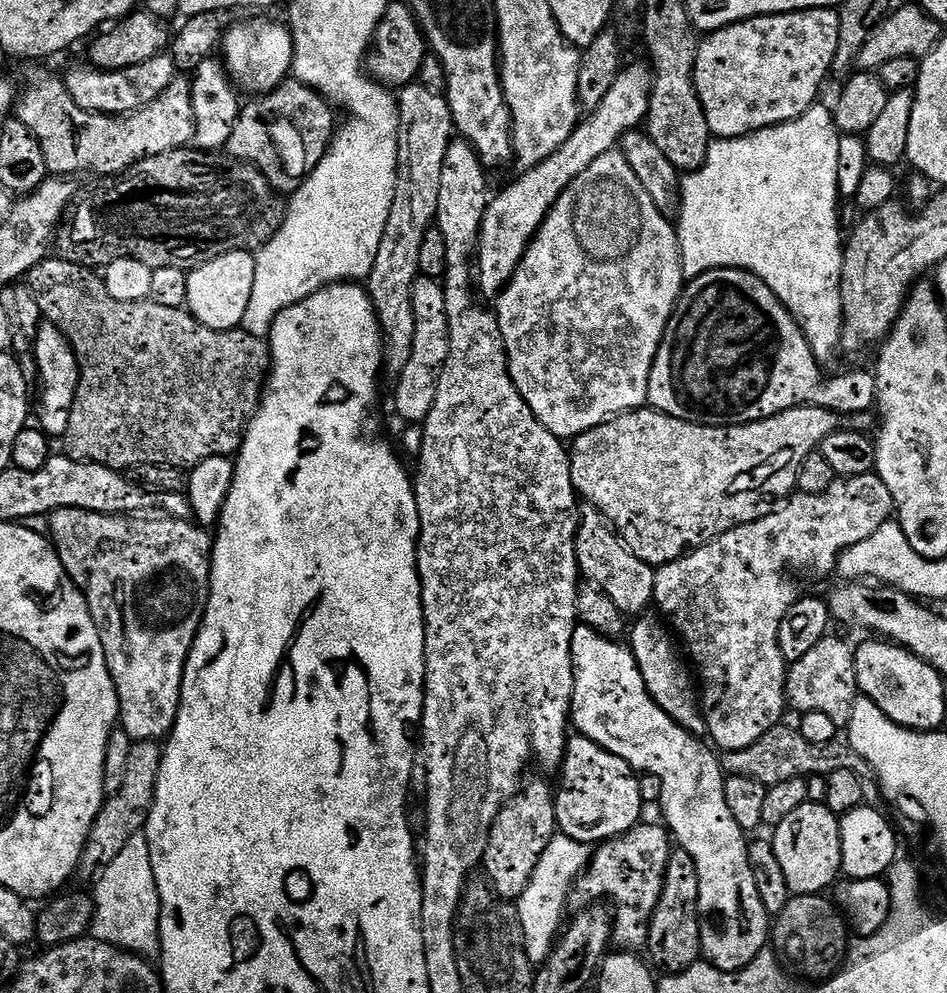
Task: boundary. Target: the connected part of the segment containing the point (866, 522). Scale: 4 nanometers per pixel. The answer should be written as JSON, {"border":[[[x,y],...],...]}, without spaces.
{"border":[[[867,472],[861,476],[845,476],[837,479],[836,483],[830,486],[830,490],[826,490],[822,494],[818,494],[817,496],[793,495],[791,498],[783,501],[766,518],[758,518],[754,522],[738,526],[734,530],[722,534],[716,540],[703,544],[700,548],[693,548],[691,552],[681,556],[679,560],[659,565],[656,568],[656,581],[654,582],[655,607],[660,607],[661,614],[659,613],[659,615],[665,621],[667,621],[666,619],[669,620],[667,623],[670,625],[671,631],[677,637],[680,635],[684,639],[684,644],[688,647],[689,657],[687,656],[687,659],[689,661],[692,659],[696,663],[697,673],[695,672],[695,675],[698,677],[698,692],[702,697],[702,724],[706,732],[708,728],[708,736],[713,740],[711,743],[717,749],[724,752],[746,750],[746,746],[754,746],[754,742],[758,742],[758,738],[762,738],[762,734],[766,734],[770,729],[777,727],[783,721],[780,719],[783,718],[784,712],[786,713],[784,683],[788,681],[789,665],[786,663],[782,650],[778,646],[778,626],[782,622],[786,610],[790,610],[790,606],[798,599],[798,592],[796,592],[795,586],[792,585],[791,578],[788,577],[788,568],[792,572],[805,572],[808,576],[833,575],[836,572],[837,560],[840,559],[840,556],[847,548],[854,546],[858,542],[862,542],[866,538],[870,538],[870,534],[874,534],[884,524],[889,523],[893,519],[893,516],[894,509],[892,499],[890,498],[890,490],[886,490],[886,482],[882,482],[880,476],[872,472]]]}

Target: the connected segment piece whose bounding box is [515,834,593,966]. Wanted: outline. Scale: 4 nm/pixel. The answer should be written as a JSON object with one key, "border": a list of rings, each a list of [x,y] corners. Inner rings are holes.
{"border":[[[563,834],[553,836],[546,850],[542,850],[542,858],[538,858],[538,866],[530,878],[530,886],[526,886],[519,900],[515,901],[516,913],[524,935],[524,953],[532,965],[543,965],[552,952],[565,923],[564,907],[568,904],[568,896],[570,900],[576,879],[588,867],[592,853],[593,849],[589,845]]]}

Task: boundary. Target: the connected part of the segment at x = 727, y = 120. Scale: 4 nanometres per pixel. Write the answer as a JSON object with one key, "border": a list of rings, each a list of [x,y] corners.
{"border":[[[807,8],[804,12],[755,16],[707,33],[699,41],[692,77],[713,137],[739,140],[741,136],[749,136],[763,128],[796,120],[807,108],[817,103],[821,99],[820,87],[824,79],[829,79],[834,54],[838,50],[839,25],[837,9]]]}

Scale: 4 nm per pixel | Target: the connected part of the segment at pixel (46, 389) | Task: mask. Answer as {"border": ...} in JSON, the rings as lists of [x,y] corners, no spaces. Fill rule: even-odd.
{"border":[[[44,322],[34,337],[34,355],[35,375],[40,378],[40,397],[34,400],[35,423],[50,438],[62,438],[66,434],[66,426],[70,426],[70,410],[74,410],[74,398],[78,394],[80,367],[76,361],[76,352],[62,330]]]}

